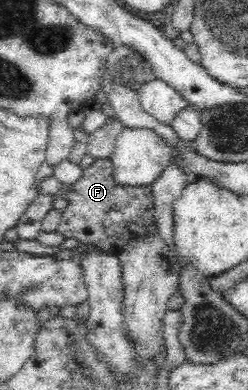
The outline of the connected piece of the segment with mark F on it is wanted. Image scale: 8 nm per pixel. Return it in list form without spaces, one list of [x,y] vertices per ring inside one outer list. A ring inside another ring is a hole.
[[[109,157],[95,159],[75,181],[68,197],[69,206],[61,211],[61,220],[55,231],[63,239],[77,239],[80,243],[98,247],[106,253],[118,255],[135,235],[130,225],[154,224],[154,197],[151,185],[131,187],[114,179],[113,165]]]

